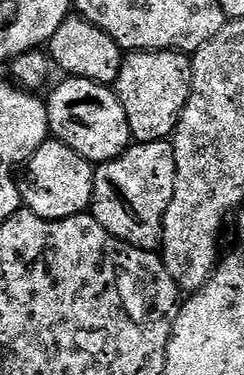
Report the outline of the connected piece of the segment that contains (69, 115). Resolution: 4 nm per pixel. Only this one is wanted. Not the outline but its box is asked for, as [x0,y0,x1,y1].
[46,77,133,165]

